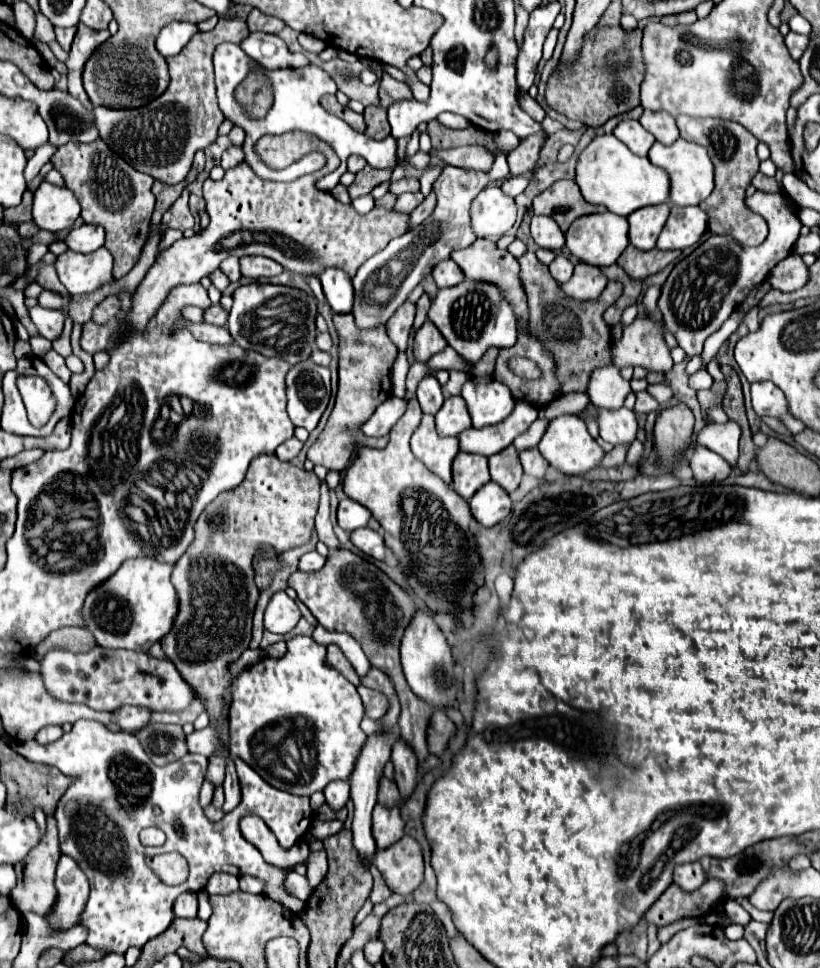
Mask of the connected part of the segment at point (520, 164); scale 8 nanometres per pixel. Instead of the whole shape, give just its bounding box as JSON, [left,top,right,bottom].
[507,134,543,174]

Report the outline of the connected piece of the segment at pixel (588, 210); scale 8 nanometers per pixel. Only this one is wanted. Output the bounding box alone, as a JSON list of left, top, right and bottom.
[533,180,607,232]

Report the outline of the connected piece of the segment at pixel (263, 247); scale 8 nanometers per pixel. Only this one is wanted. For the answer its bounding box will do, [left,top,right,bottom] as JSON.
[131,162,407,328]

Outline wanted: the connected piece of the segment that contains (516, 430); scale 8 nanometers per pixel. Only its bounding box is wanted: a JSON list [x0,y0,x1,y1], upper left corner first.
[459,400,537,456]

